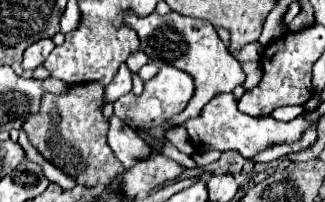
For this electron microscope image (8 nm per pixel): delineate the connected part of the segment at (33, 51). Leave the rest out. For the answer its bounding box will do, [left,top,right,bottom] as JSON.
[22,38,56,72]

